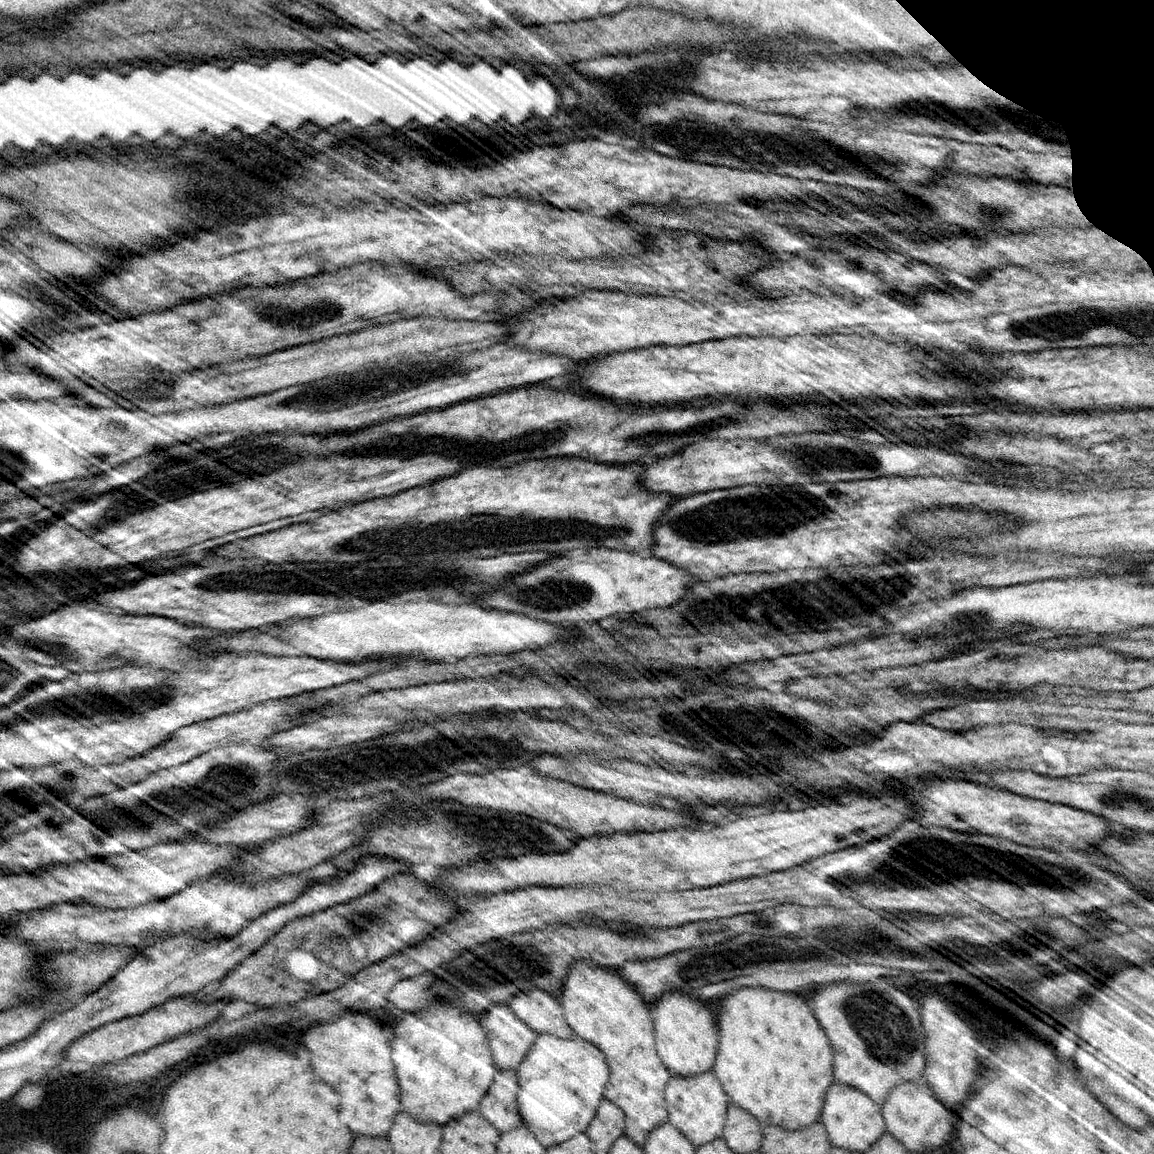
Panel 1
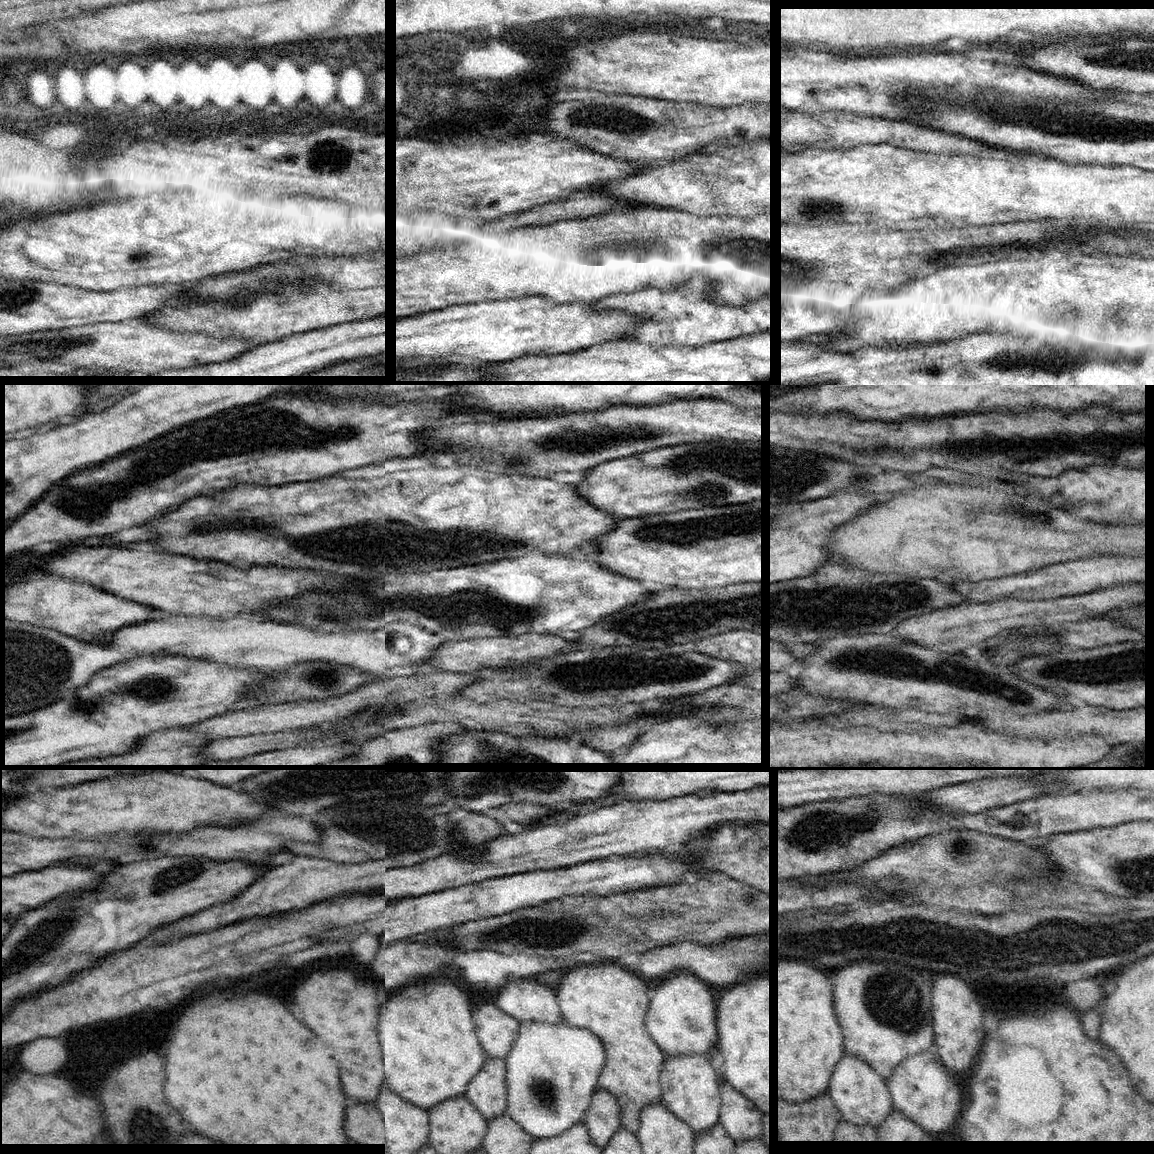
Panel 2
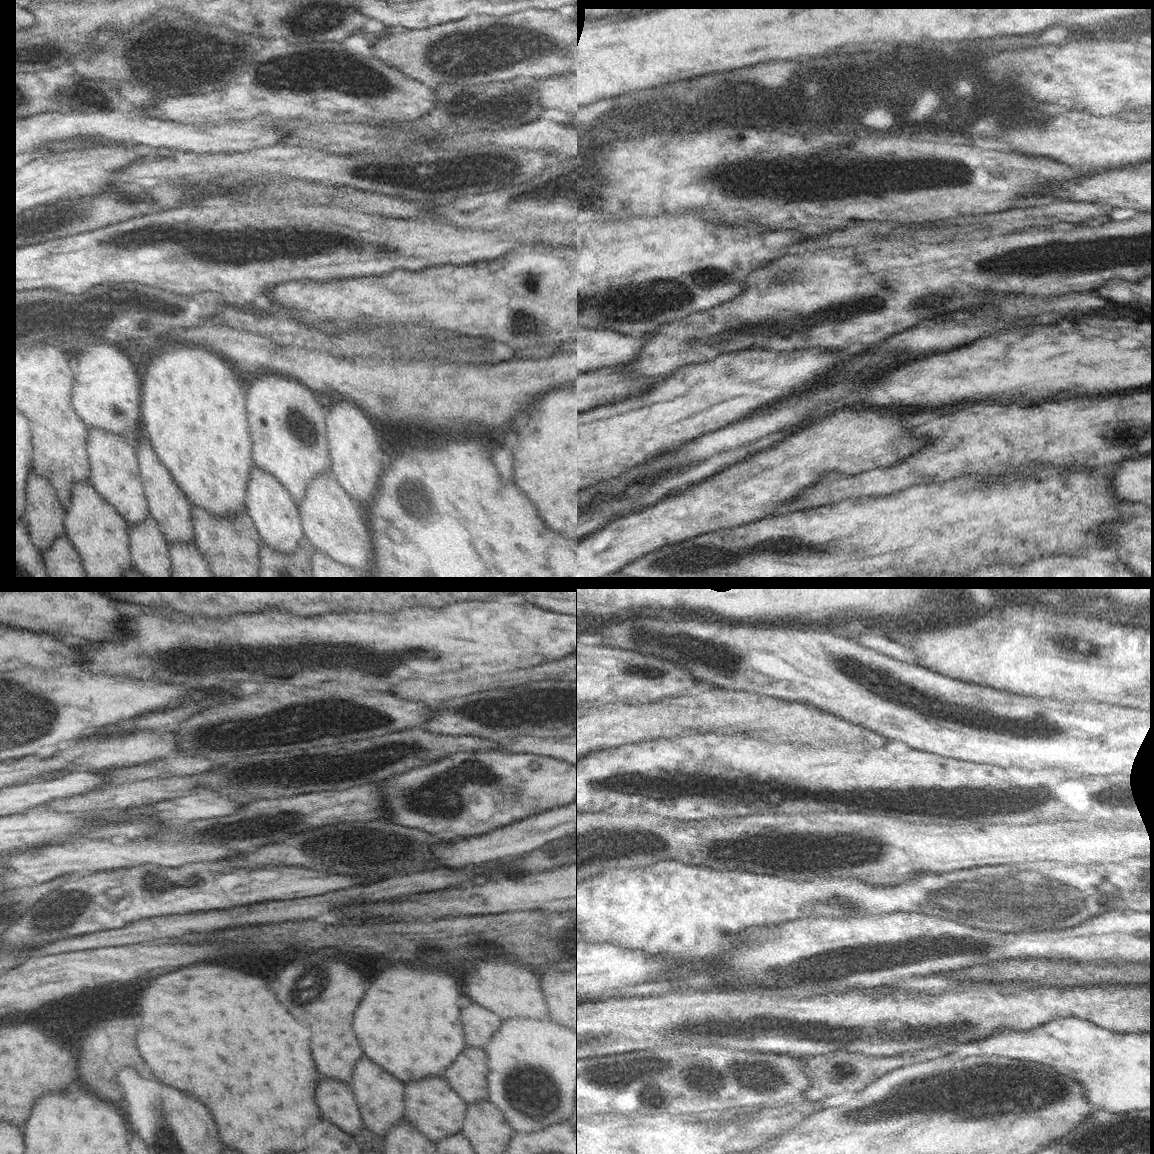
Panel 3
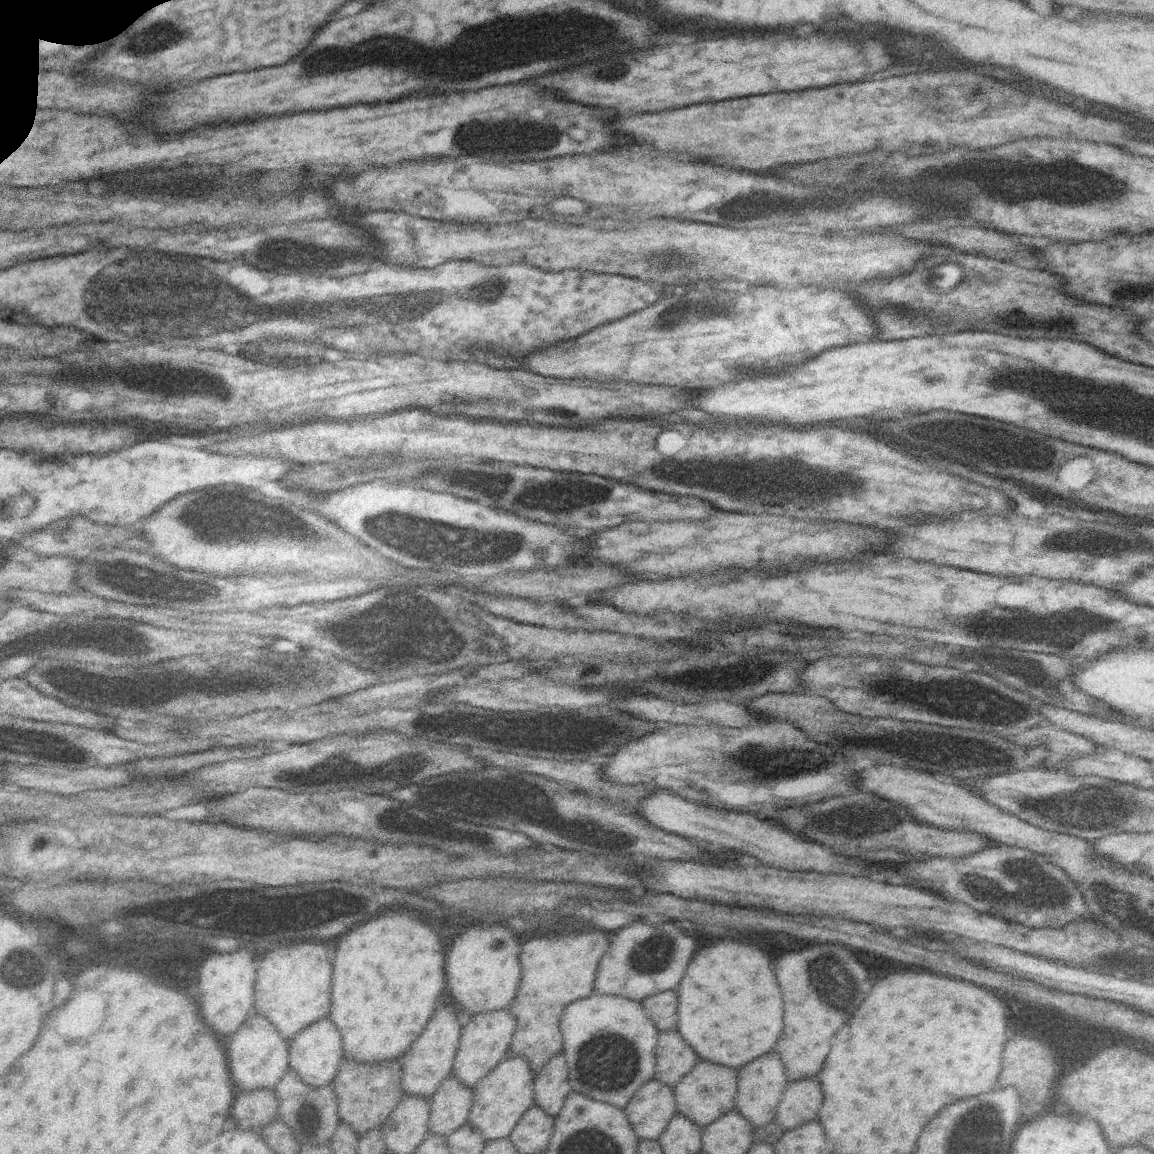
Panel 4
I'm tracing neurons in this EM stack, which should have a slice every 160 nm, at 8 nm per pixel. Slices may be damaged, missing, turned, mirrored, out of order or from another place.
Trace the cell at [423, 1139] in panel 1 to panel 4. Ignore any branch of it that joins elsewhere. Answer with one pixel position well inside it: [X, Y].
[760, 1085]

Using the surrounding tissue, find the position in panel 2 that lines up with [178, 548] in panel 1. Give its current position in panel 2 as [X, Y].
[191, 522]

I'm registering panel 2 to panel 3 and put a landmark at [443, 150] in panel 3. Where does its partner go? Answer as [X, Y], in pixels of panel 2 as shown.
[1002, 734]

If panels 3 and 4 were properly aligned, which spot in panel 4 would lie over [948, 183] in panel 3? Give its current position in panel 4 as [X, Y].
[770, 185]

